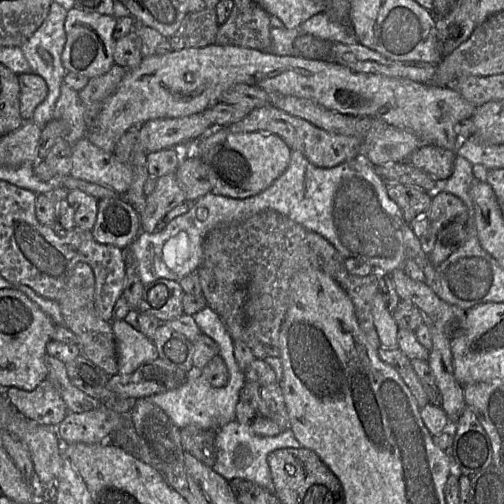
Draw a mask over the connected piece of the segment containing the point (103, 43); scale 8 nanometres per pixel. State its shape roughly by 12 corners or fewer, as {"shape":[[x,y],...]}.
{"shape":[[67,11],[61,61],[93,78],[110,70],[116,18]]}

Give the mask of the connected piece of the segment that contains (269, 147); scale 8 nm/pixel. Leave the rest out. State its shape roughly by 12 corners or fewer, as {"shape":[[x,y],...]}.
{"shape":[[226,127],[185,143],[214,194],[244,199],[288,168],[271,132]]}

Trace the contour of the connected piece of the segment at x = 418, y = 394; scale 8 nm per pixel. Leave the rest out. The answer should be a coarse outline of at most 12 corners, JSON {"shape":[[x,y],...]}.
{"shape":[[380,346],[382,361],[398,372],[420,409],[428,397],[410,360],[398,348]]}

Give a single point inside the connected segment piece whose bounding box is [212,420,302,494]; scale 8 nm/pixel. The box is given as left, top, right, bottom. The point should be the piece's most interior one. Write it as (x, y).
(241, 453)

